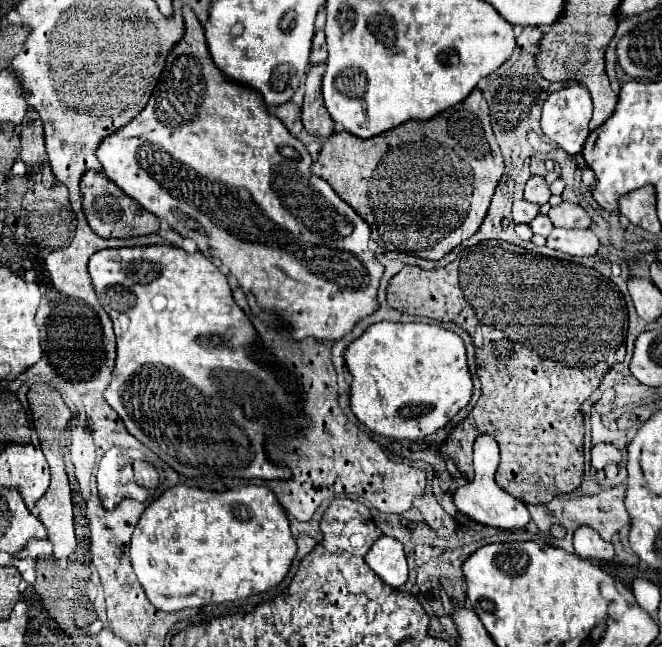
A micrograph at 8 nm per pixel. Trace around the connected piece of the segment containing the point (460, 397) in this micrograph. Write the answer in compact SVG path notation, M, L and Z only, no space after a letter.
M374 323L344 349L344 361L352 375L352 413L370 431L384 437L416 441L436 433L472 397L464 343L454 331L438 325Z

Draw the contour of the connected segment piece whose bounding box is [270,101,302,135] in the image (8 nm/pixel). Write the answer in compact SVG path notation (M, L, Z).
M292 101L284 103L284 105L278 105L278 107L270 107L270 113L276 115L284 125L286 129L296 135L300 129L302 129L302 121L300 121L300 107Z

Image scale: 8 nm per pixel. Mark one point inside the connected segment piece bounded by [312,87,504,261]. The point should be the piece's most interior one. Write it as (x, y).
(423, 188)

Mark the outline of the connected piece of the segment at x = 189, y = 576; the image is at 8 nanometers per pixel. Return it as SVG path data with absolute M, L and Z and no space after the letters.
M174 485L146 507L130 541L130 561L150 603L170 613L186 607L236 601L268 591L286 577L294 555L296 541L290 533L286 511L264 485L242 485L220 493Z

